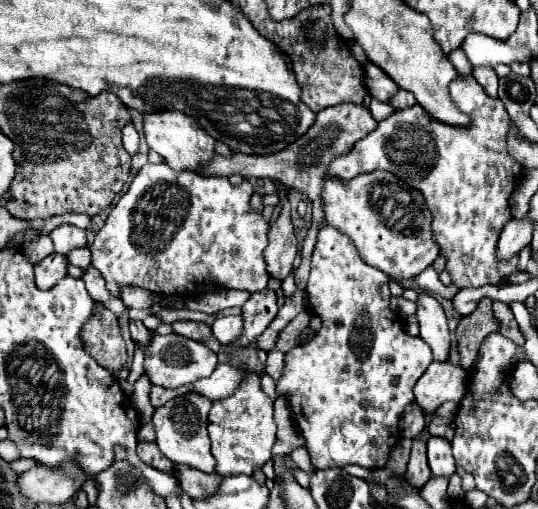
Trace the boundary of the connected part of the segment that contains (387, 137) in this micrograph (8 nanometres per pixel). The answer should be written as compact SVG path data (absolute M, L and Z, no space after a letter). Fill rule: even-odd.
M457 75L453 85L449 85L451 99L457 103L459 109L469 117L469 127L449 127L447 123L437 123L437 119L431 119L425 109L417 103L409 109L395 111L387 119L379 123L375 131L371 131L349 155L341 155L339 159L333 159L327 177L341 177L351 179L359 173L369 173L375 169L389 171L397 175L401 181L409 183L411 187L417 187L425 203L431 211L431 231L433 239L439 245L441 257L445 257L445 269L451 275L453 285L457 287L483 287L483 285L505 285L507 277L511 273L517 273L519 255L513 255L513 259L497 259L497 235L501 235L501 227L509 219L513 219L509 209L509 195L517 187L517 181L521 179L521 167L509 159L507 151L507 139L509 139L509 127L511 117L505 111L505 105L499 99L493 99L485 93L485 89L477 83L473 75Z

